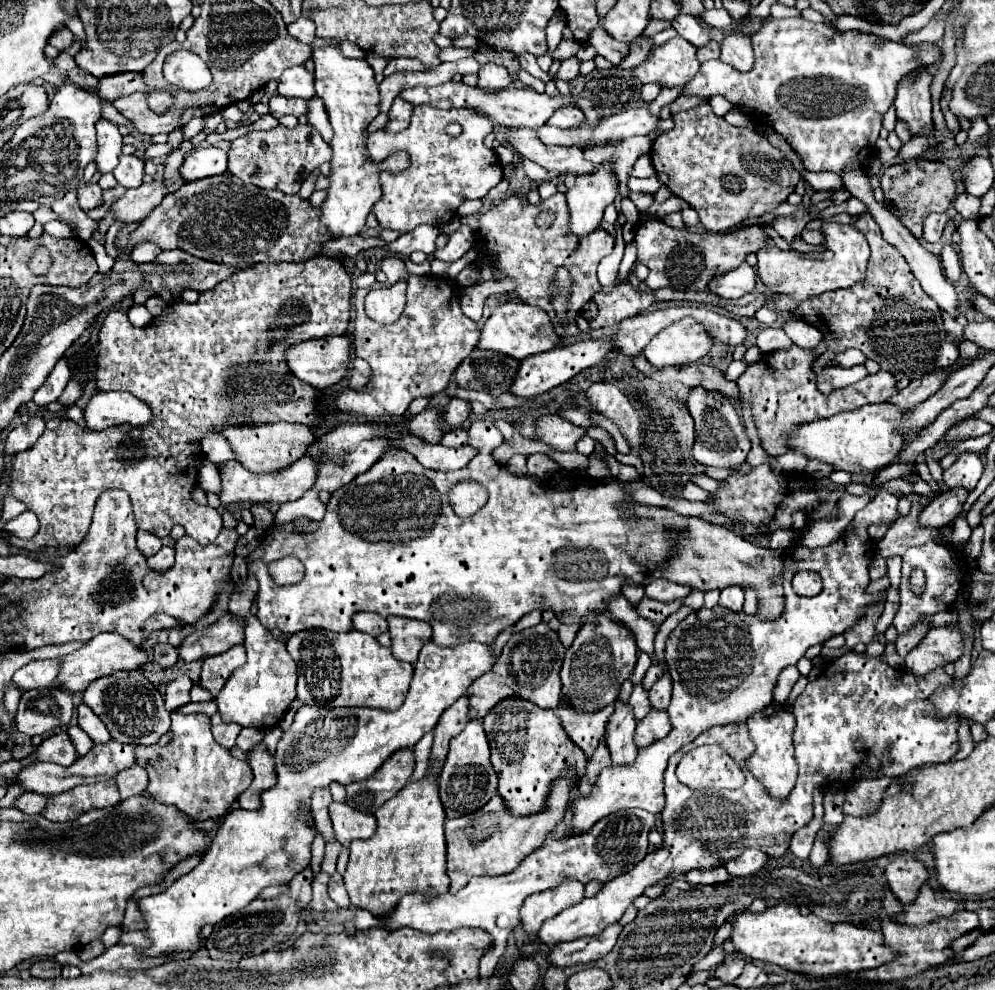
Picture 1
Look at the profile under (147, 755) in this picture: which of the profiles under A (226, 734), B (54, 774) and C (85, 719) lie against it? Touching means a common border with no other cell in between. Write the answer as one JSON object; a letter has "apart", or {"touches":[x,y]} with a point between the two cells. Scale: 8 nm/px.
{"A":{"touches":[214,736]},"B":{"touches":[136,754]},"C":"apart"}

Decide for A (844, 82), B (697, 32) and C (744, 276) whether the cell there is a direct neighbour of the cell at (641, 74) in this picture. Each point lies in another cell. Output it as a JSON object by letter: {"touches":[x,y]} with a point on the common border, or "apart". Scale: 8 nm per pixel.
{"A":{"touches":[692,76]},"B":{"touches":[688,41]},"C":"apart"}

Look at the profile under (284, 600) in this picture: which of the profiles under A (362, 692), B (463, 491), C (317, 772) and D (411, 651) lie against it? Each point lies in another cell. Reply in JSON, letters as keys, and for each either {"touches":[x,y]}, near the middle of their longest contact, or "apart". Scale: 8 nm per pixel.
{"A":{"touches":[321,628]},"B":{"touches":[479,509]},"C":{"touches":[460,643]},"D":{"touches":[414,619]}}

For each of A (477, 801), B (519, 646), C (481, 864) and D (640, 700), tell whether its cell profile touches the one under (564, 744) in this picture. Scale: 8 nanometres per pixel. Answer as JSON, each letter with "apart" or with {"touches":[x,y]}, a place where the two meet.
{"A":{"touches":[489,756]},"B":{"touches":[520,697]},"C":{"touches":[545,794]},"D":"apart"}

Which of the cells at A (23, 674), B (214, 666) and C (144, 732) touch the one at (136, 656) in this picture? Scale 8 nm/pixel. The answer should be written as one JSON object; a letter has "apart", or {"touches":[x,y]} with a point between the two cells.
{"A":{"touches":[57,668]},"B":"apart","C":{"touches":[110,674]}}

